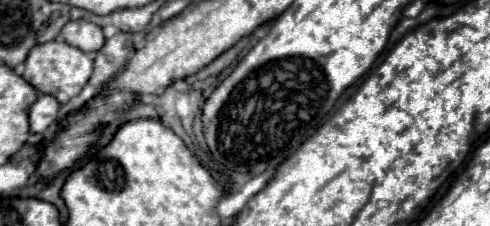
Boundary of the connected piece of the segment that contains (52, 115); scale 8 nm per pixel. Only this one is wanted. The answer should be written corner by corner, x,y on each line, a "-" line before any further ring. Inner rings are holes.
42,94
32,106
30,106
30,132
38,134
44,132
50,124
58,122
60,104
54,96

